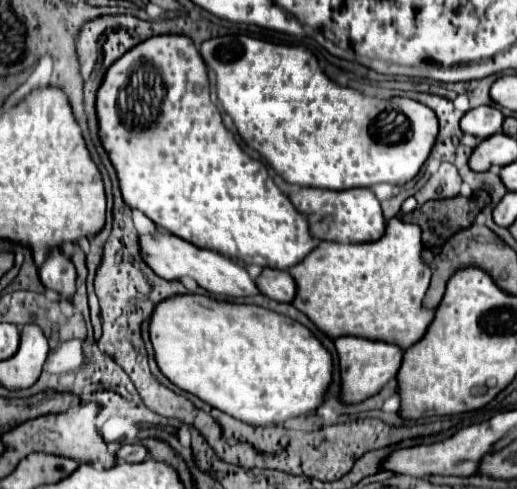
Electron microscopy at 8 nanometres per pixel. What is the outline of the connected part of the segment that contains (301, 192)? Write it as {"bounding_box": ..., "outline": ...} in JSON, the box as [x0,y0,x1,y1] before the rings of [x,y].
{"bounding_box":[289,189,385,243],"outline":[[[297,189],[289,193],[293,207],[307,217],[309,233],[319,241],[337,243],[371,243],[383,237],[385,219],[381,213],[381,203],[371,189],[347,189],[347,191],[327,191],[327,189]]]}

